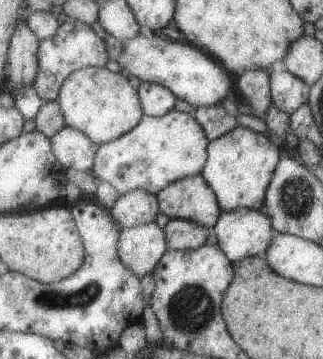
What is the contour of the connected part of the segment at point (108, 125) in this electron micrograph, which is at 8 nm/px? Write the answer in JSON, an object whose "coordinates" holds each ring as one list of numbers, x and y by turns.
{"coordinates":[[86,67,73,72,63,84,58,102,68,127,81,130,99,146,133,131,146,116,138,88,121,72,111,72,107,68]]}

